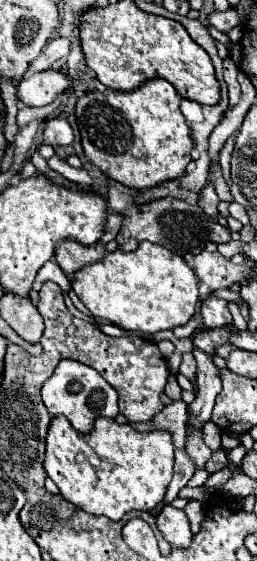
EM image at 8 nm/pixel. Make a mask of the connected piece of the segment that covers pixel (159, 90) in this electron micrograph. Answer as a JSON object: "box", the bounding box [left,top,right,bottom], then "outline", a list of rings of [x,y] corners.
{"box":[77,79,193,189],"outline":[[[165,79],[145,81],[133,93],[89,91],[77,101],[77,121],[87,159],[109,179],[131,187],[147,189],[159,183],[179,179],[191,163],[193,141],[189,125],[179,109],[181,97]]]}

